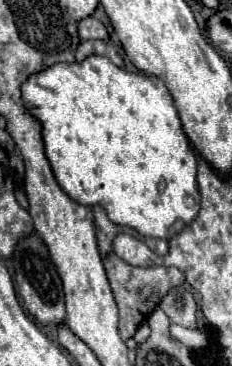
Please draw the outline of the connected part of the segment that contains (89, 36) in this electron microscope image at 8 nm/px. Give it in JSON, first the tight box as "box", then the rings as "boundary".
{"box":[79,16,109,40],"boundary":[[[93,16],[79,22],[79,36],[81,40],[109,40],[105,26]]]}

